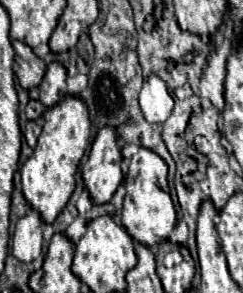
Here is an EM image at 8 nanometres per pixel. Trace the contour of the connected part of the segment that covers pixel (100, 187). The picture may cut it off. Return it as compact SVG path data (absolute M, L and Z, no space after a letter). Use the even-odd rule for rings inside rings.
M104 126L92 142L88 162L82 166L82 178L94 204L110 202L122 180L120 166L122 152L118 148L118 134L114 128Z

